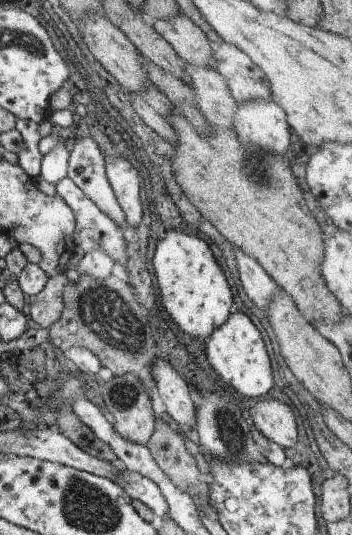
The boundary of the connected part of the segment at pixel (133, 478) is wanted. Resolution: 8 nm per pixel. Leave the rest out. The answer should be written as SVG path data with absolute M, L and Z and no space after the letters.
M123 466L118 468L123 471L118 472L118 480L115 480L115 482L122 486L122 490L130 496L132 501L140 500L140 502L149 506L156 516L169 516L170 508L165 501L165 496L154 482Z

